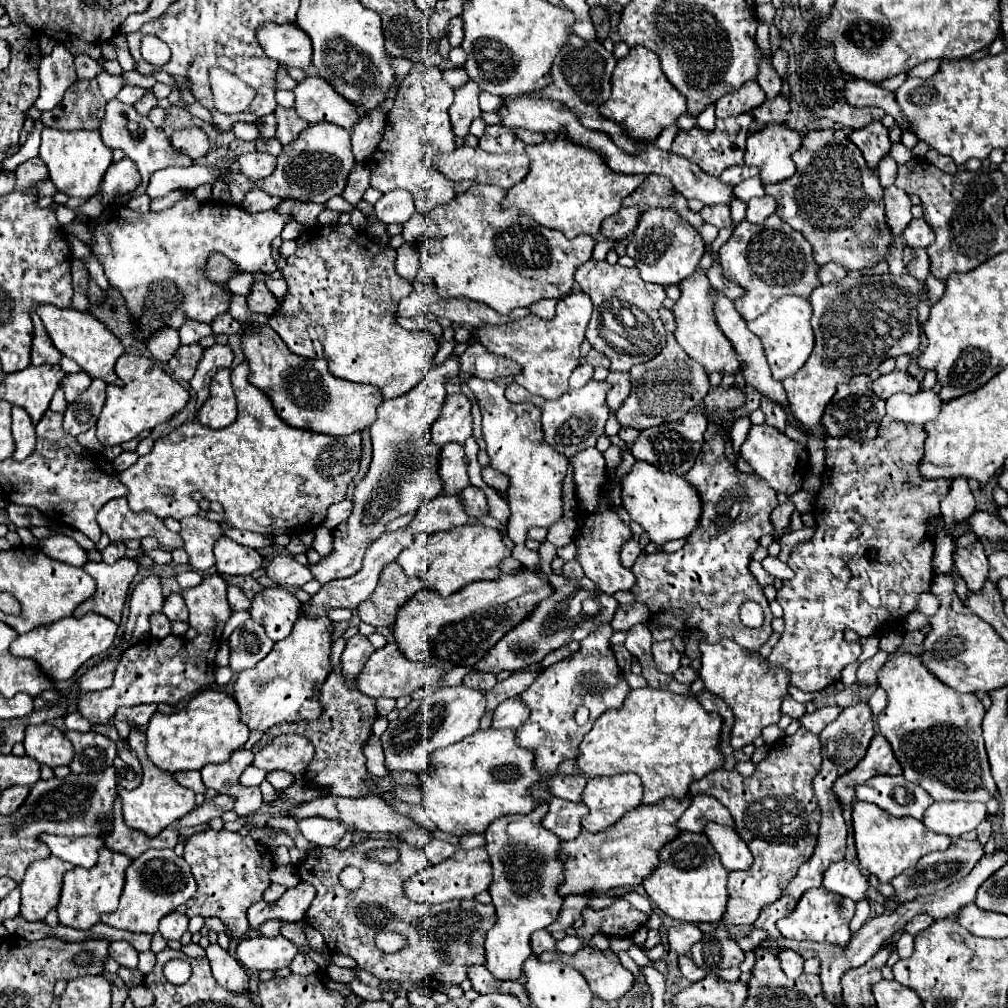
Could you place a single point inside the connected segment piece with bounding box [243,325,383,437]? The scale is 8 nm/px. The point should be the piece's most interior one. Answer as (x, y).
(304, 394)

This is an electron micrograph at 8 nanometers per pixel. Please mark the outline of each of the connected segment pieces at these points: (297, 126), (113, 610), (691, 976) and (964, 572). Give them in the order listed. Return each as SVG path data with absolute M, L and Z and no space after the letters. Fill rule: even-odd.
M277 105L275 115L277 115L277 135L275 135L275 137L277 137L283 145L287 145L289 141L293 141L293 139L297 137L297 133L301 133L303 129L309 127L309 123L297 115L295 107L287 109L287 107Z
M121 559L115 565L107 563L85 563L83 569L95 577L97 591L75 609L75 617L83 617L87 613L99 613L109 617L111 621L121 621L121 611L125 607L125 599L129 593L129 585L139 571L139 565L133 559Z
M679 955L679 969L681 969L681 973L683 973L691 983L701 981L701 979L707 975L707 971L701 969L701 967L697 967L697 965L691 961L689 955Z
M979 543L979 545L973 545L973 549L955 549L953 557L955 557L957 571L965 579L969 591L977 593L987 581L987 571L989 571L983 545Z

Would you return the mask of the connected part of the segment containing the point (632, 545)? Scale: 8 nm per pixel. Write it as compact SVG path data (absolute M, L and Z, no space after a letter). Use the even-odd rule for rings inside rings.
M637 539L625 543L623 549L621 549L621 565L625 565L627 569L631 569L633 563L637 561L639 553L641 553L641 547L639 547L639 541Z

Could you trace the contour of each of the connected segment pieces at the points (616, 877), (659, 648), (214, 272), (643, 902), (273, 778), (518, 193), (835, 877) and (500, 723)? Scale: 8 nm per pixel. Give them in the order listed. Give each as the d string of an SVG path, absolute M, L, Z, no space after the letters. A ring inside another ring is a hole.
M667 797L655 805L639 805L605 831L591 833L583 829L577 839L563 841L559 857L565 863L565 883L559 887L559 893L567 897L569 893L605 893L613 887L639 885L657 869L661 847L671 843L681 833L675 823L689 805L689 797Z
M659 641L659 643L653 643L653 661L657 663L657 667L665 673L675 673L681 663L679 663L681 655L679 651L675 649L675 645L671 641Z
M215 253L209 259L209 277L213 277L213 281L225 283L229 279L229 261L225 261L223 257L217 257Z
M628 892L619 897L623 897L625 900L629 901L633 907L644 913L647 913L648 915L653 912L653 906L650 904L650 900L636 892Z
M271 771L269 775L267 775L267 781L277 789L277 791L285 791L287 787L291 787L293 785L293 777L289 775L289 773L285 773L285 771Z
M563 131L555 141L527 145L525 151L531 159L529 175L507 191L503 205L529 213L537 223L561 231L567 239L597 235L603 219L617 213L623 197L631 195L645 181L645 175L629 177L611 171L601 153L573 143Z
M843 859L833 863L825 873L823 873L823 887L849 897L853 901L865 899L865 891L867 891L867 877L861 873L859 867L855 867L851 861Z
M517 697L505 701L501 707L493 711L493 729L519 729L529 719L529 709L521 705Z

